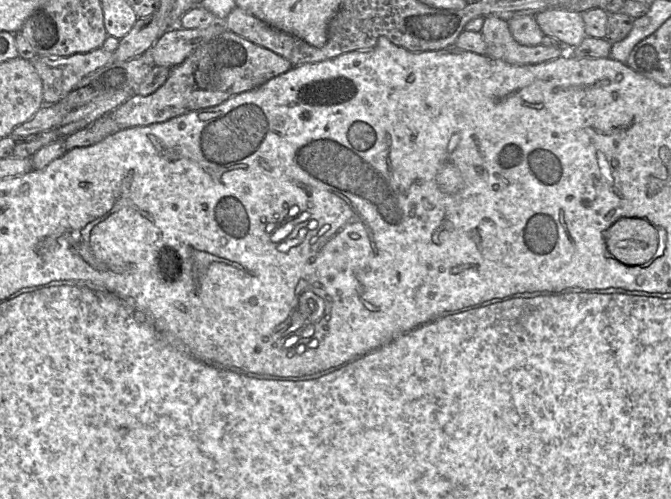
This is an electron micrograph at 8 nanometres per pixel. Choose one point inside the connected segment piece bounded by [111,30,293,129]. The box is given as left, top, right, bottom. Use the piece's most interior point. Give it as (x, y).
(227, 65)

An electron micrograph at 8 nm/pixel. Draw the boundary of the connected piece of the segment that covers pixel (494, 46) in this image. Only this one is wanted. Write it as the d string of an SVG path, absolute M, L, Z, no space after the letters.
M493 15L485 17L480 32L488 47L486 55L513 65L539 64L556 59L568 50L564 46L522 45L514 39L508 22Z

